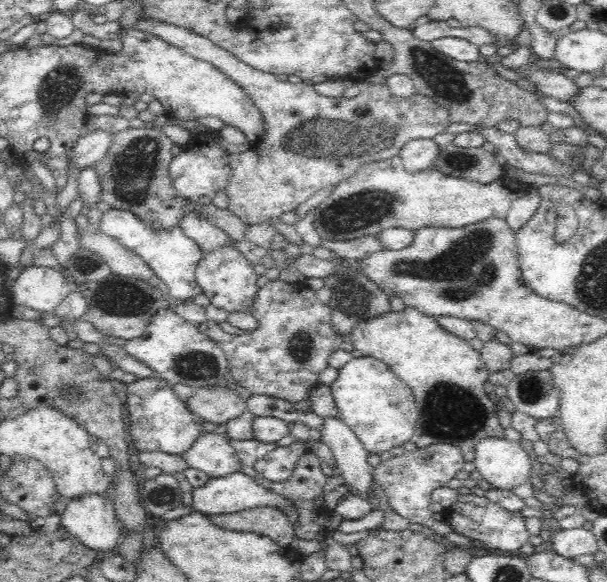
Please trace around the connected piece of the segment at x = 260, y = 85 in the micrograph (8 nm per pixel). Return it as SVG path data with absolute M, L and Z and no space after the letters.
M140 16L132 26L139 32L164 40L169 46L176 46L194 59L211 63L246 93L258 107L262 115L264 135L247 152L229 156L230 174L225 188L229 198L227 209L247 225L269 221L270 218L279 218L286 212L292 212L320 189L342 182L367 162L389 160L399 156L408 142L433 139L452 123L444 107L434 104L432 99L418 93L412 98L398 100L392 97L385 84L372 83L364 86L362 93L353 98L330 98L318 93L311 81L298 84L280 82L274 74L253 70L207 37L199 36L170 22Z

